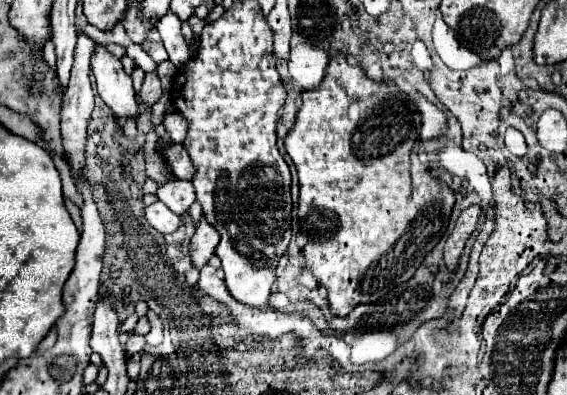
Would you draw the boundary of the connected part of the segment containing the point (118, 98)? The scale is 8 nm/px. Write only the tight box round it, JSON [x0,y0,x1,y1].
[92,44,138,118]

